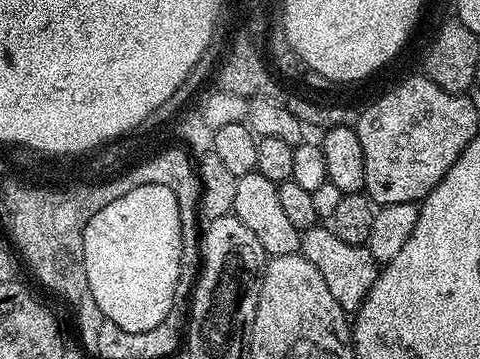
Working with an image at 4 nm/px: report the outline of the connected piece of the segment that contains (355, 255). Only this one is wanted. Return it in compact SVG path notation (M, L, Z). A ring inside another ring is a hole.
M322 222L315 224L313 228L305 229L301 233L301 238L300 255L312 262L312 266L316 266L320 274L324 274L324 282L328 282L328 290L332 290L332 298L340 302L346 313L357 313L368 290L372 290L380 271L380 265L372 258L369 247L366 244L344 242L344 238L340 238L333 228Z

